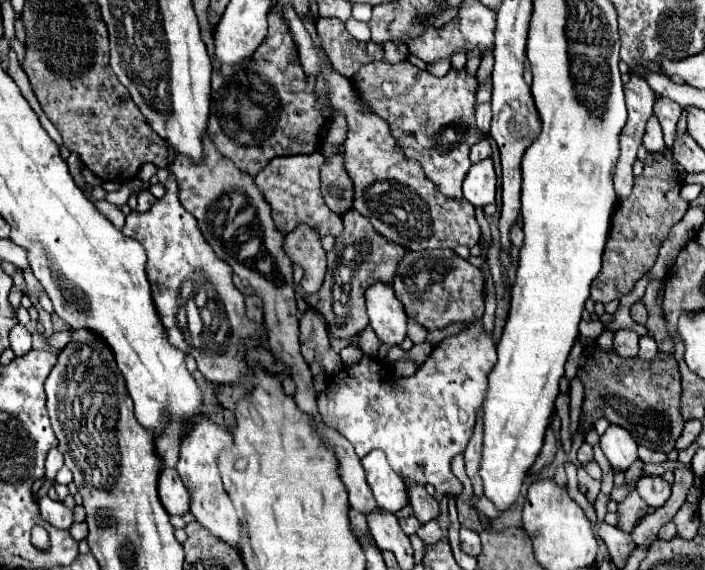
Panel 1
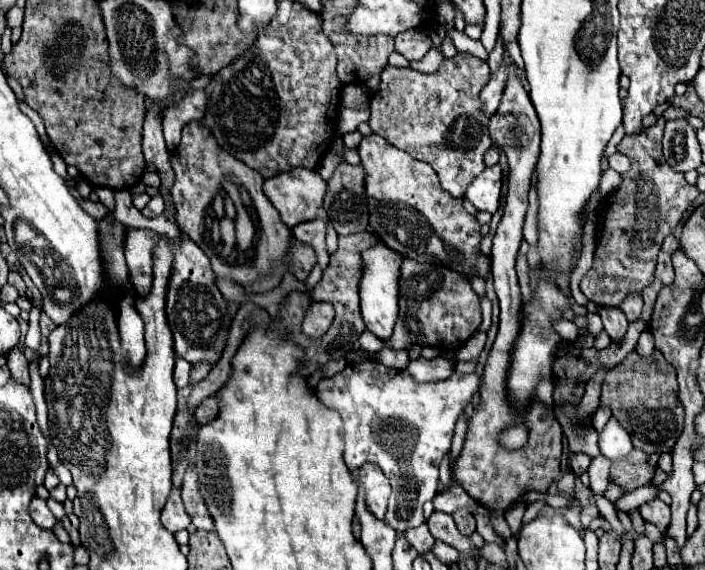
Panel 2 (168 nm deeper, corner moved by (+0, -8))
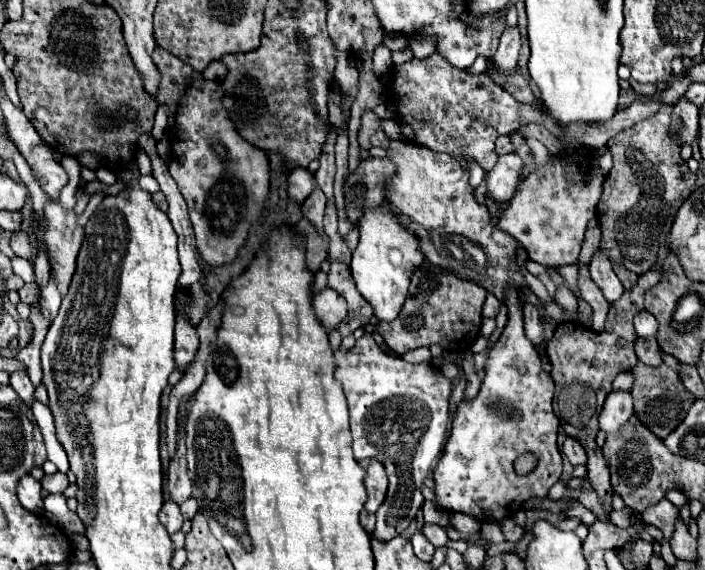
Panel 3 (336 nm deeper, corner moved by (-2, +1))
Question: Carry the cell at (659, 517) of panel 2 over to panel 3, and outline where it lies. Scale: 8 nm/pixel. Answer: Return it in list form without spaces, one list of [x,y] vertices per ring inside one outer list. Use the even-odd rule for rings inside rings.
[[[661,500],[659,504],[649,506],[643,514],[641,514],[643,522],[659,528],[663,532],[663,536],[667,540],[671,540],[673,532],[675,532],[675,522],[679,518],[679,508],[675,508],[669,500]]]

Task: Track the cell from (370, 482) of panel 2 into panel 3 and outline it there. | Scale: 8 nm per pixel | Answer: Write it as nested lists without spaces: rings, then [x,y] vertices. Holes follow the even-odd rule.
[[[371,460],[367,466],[367,478],[365,478],[365,486],[367,486],[367,504],[365,510],[367,512],[377,512],[377,508],[383,504],[385,500],[385,492],[387,492],[387,476],[385,476],[385,468],[383,464],[379,464],[377,460]]]

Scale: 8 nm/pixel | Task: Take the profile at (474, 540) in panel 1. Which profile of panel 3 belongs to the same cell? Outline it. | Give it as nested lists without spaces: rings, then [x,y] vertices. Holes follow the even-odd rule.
[[[495,522],[483,524],[483,526],[481,526],[481,534],[483,534],[489,542],[495,542],[495,544],[499,544],[499,542],[505,540],[505,538],[503,538],[503,532],[501,532],[501,528],[499,528],[499,524],[495,524]]]

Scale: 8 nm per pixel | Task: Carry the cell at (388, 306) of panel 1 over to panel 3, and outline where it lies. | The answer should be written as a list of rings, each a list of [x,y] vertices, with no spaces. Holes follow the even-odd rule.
[[[385,204],[379,208],[367,208],[367,212],[363,212],[363,216],[359,218],[357,228],[359,244],[353,250],[351,262],[353,280],[363,298],[373,306],[375,316],[379,320],[391,322],[401,312],[407,298],[411,276],[415,268],[419,268],[419,264],[425,262],[425,256],[419,248],[417,236],[411,230],[403,228],[403,224],[399,224],[399,216],[395,216],[395,212],[391,212]]]

